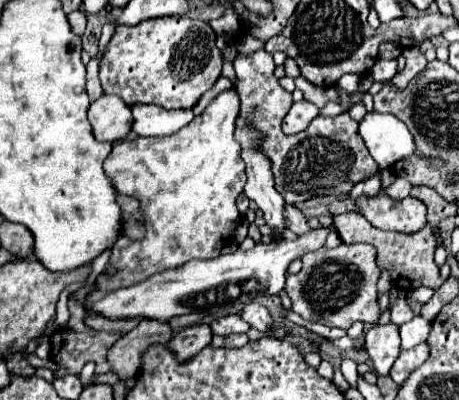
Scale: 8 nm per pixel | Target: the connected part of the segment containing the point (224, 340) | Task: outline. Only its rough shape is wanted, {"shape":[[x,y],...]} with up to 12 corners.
{"shape":[[247,334],[213,336],[213,348],[241,348]]}

